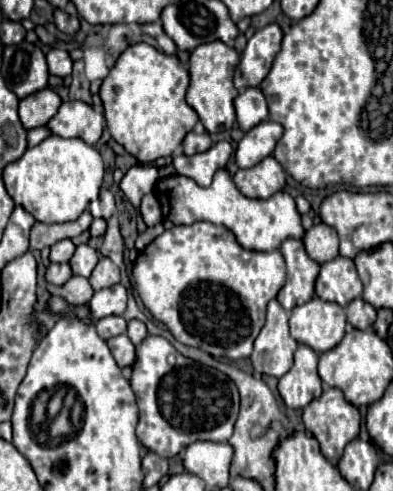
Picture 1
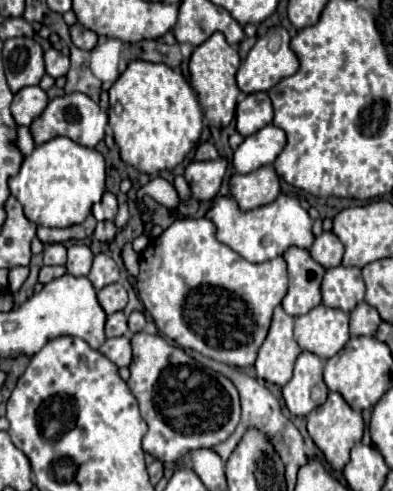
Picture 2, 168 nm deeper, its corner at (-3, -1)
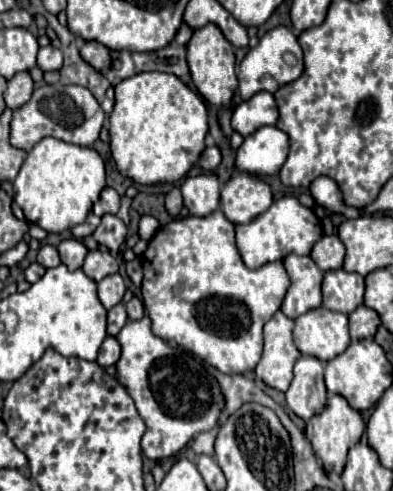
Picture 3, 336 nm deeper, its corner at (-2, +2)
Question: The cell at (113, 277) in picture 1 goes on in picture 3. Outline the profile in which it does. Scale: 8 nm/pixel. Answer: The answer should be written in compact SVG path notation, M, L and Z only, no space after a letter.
M95 249L95 251L89 251L89 255L85 257L85 263L83 263L81 269L83 269L83 273L85 273L87 277L91 277L93 281L101 281L103 277L117 273L119 263L111 257L109 251Z

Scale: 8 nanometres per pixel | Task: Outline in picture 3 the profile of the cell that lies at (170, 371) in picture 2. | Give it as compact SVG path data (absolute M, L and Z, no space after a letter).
M143 317L139 321L129 321L117 335L117 341L121 343L123 349L121 359L117 361L117 381L133 397L135 407L147 425L147 431L141 439L141 449L145 457L153 461L171 457L179 453L197 433L211 431L219 423L219 417L225 409L225 397L223 391L219 389L219 383L215 381L213 375L207 373L203 363L199 363L193 353L187 353L179 347L169 347L161 337L153 335L149 317Z

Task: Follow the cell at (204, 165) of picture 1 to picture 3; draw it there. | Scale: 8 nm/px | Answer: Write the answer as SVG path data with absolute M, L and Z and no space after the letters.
M213 173L187 177L181 185L185 207L191 215L203 217L219 207L219 183Z

